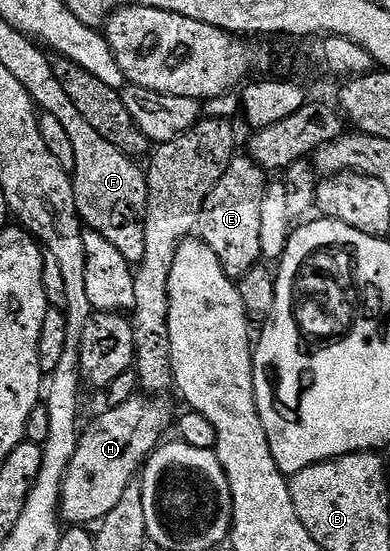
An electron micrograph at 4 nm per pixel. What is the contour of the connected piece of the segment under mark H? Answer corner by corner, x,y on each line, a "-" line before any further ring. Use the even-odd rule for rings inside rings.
136,396
125,400
125,404
104,409
100,418
88,426
86,423
63,481
59,513
64,523
98,524
117,508
125,488
136,481
135,473
159,449
165,438
163,433
170,426
172,429
171,410
163,401
159,396

